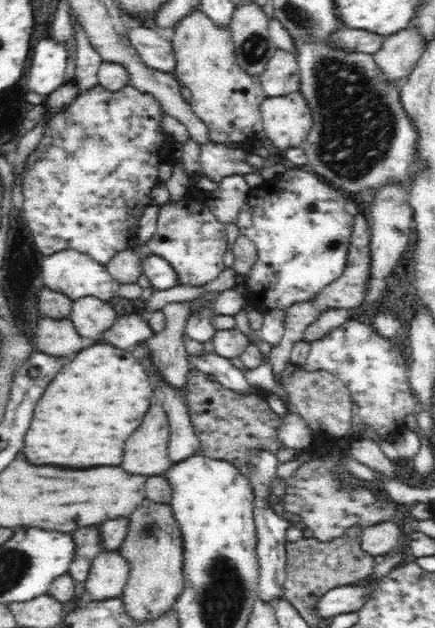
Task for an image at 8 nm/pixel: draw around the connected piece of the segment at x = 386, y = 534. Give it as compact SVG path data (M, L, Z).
M385 521L363 527L360 547L371 556L387 555L399 546L401 531L397 524Z

